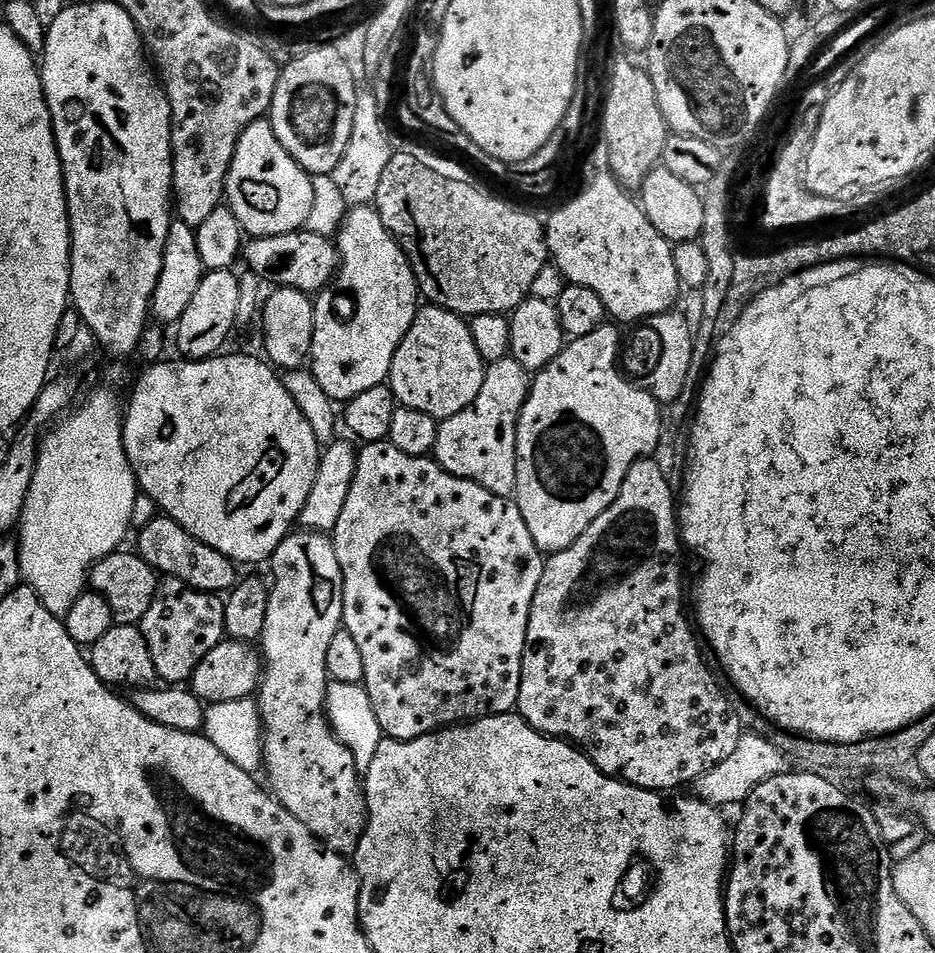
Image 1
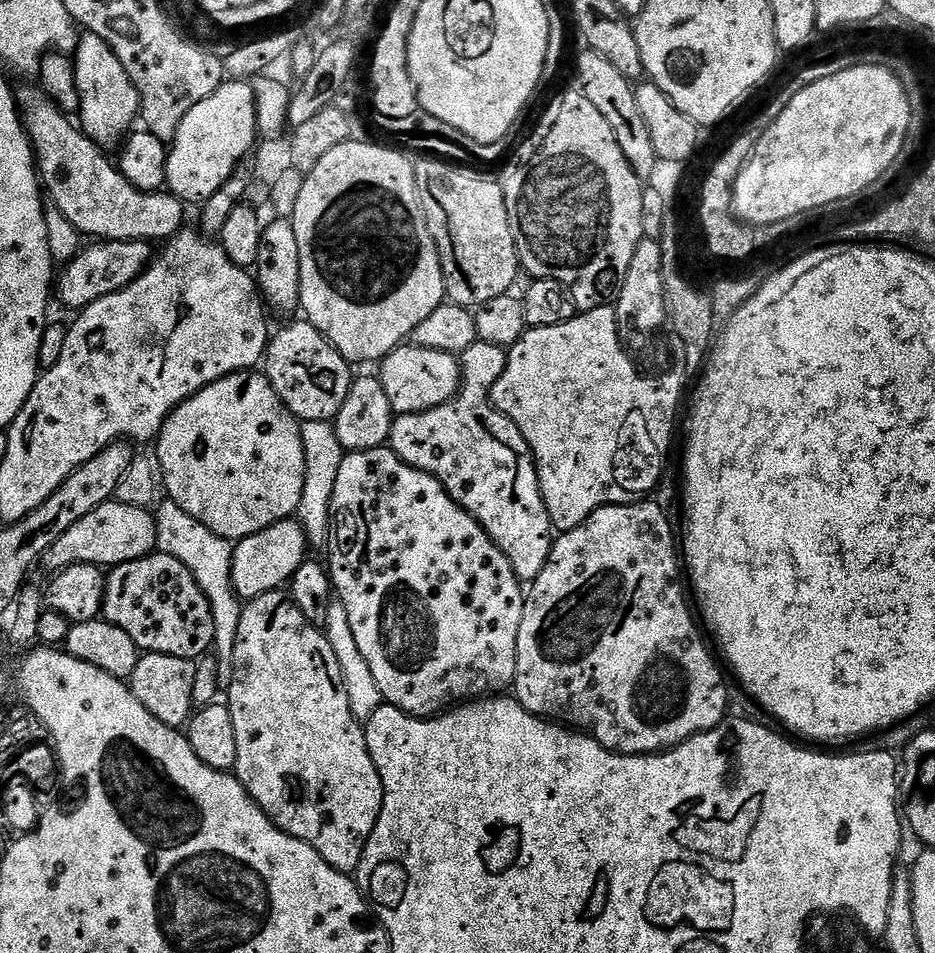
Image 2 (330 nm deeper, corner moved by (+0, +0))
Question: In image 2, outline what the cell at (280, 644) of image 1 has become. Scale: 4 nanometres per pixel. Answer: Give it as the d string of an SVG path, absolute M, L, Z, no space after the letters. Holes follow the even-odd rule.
M277 590L267 592L258 598L247 601L241 610L241 622L238 627L237 642L234 643L234 683L226 694L226 703L230 710L230 718L234 718L234 735L238 741L238 758L234 774L242 782L244 789L251 794L252 799L260 805L261 810L280 827L283 832L288 832L294 838L314 846L318 854L330 866L341 872L355 873L360 867L360 859L364 853L366 842L378 822L378 814L382 810L384 791L382 778L370 758L370 750L366 746L364 737L364 724L357 720L350 710L350 698L346 694L346 686L342 678L342 666L338 666L338 658L334 658L334 650L330 646L327 635L317 625L312 624L298 610L287 591Z

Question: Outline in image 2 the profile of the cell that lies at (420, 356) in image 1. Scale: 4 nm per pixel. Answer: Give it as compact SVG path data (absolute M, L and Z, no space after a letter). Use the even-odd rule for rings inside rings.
M411 342L401 344L385 356L379 368L378 378L386 390L386 398L390 398L393 413L402 416L442 406L460 390L462 373L457 357L438 350L419 348Z

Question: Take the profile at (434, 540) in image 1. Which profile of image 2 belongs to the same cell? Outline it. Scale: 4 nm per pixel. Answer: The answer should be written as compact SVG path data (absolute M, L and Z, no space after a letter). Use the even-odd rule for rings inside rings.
M388 446L375 448L374 450L366 450L365 452L348 452L344 457L342 466L338 469L338 482L334 482L334 498L330 506L330 526L328 527L328 539L326 541L326 549L327 548L328 560L326 559L326 567L332 580L335 599L342 606L346 606L346 618L350 618L350 630L354 630L354 642L358 642L358 651L361 652L362 658L366 658L366 662L370 666L370 674L374 674L374 682L378 682L378 690L382 694L385 704L392 704L395 708L402 710L408 716L432 718L437 714L443 713L445 710L451 709L453 706L459 705L461 702L472 702L477 698L492 698L497 694L507 693L504 691L506 691L507 688L509 691L509 689L515 685L516 655L518 654L518 626L522 626L522 614L524 613L524 602L526 599L525 589L522 587L522 581L514 574L514 566L510 566L506 554L502 554L502 550L486 534L486 530L483 526L481 526L465 508L460 507L458 502L454 502L454 498L447 492L440 481L434 479L433 476L426 474L422 470L411 468L409 464L404 464L402 458L398 458L398 454L392 451L391 447Z

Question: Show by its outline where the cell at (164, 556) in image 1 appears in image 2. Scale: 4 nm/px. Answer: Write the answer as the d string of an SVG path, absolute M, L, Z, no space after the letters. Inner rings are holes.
M109 502L90 510L86 518L74 522L42 558L43 567L59 570L75 564L115 566L152 555L156 545L156 518L149 509Z

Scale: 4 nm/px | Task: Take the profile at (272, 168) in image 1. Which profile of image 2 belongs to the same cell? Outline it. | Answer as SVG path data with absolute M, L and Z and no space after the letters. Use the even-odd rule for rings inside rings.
M225 79L210 98L202 98L202 102L198 102L198 106L191 108L186 118L182 118L178 134L167 149L167 191L185 205L203 205L210 194L222 190L236 169L249 159L258 144L258 130L254 91L249 81Z

